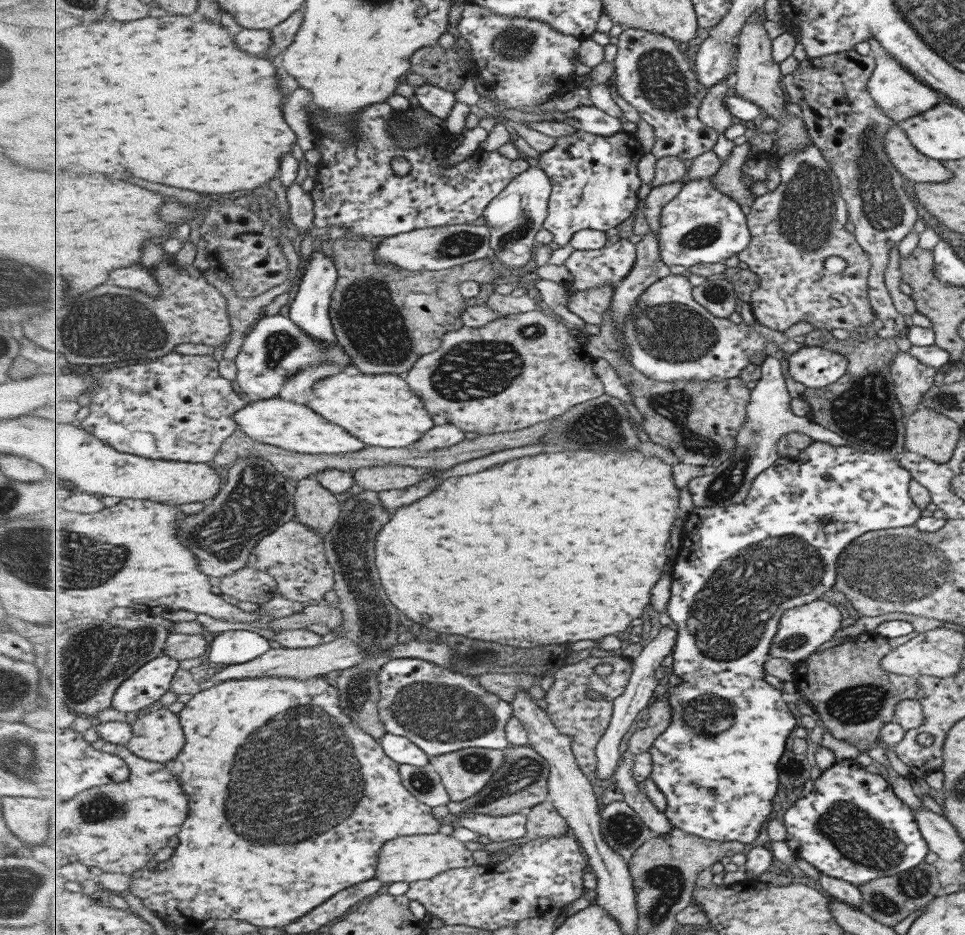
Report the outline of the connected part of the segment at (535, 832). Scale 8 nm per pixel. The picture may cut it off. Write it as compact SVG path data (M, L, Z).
M551 800L533 806L525 813L525 816L527 816L528 830L523 838L507 840L507 842L489 842L483 846L482 850L491 853L511 844L525 844L544 836L563 836L569 832L568 820L561 816Z

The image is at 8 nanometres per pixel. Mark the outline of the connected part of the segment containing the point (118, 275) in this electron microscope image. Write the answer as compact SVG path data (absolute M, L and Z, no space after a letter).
M142 265L121 268L121 270L111 272L111 283L122 288L141 290L155 300L161 296L159 283L155 281L152 272Z

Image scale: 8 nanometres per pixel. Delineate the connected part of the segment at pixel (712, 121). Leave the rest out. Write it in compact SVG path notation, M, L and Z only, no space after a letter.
M734 79L722 80L717 86L710 89L700 106L700 119L706 126L714 128L717 132L726 132L733 126L733 115L726 105L727 92L731 90Z

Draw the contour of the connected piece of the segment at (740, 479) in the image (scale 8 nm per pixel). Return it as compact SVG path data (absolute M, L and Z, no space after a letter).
M772 356L765 358L761 364L761 377L752 390L753 398L748 404L748 419L740 428L736 438L736 454L716 467L714 473L694 478L687 484L687 490L691 491L694 498L694 507L707 508L713 505L724 507L725 505L741 504L749 496L753 481L757 476L781 458L778 451L779 441L792 432L806 434L814 441L824 442L831 446L851 445L856 448L855 445L843 440L834 432L815 424L810 415L804 417L793 414L791 396L785 387L783 364L778 358Z

